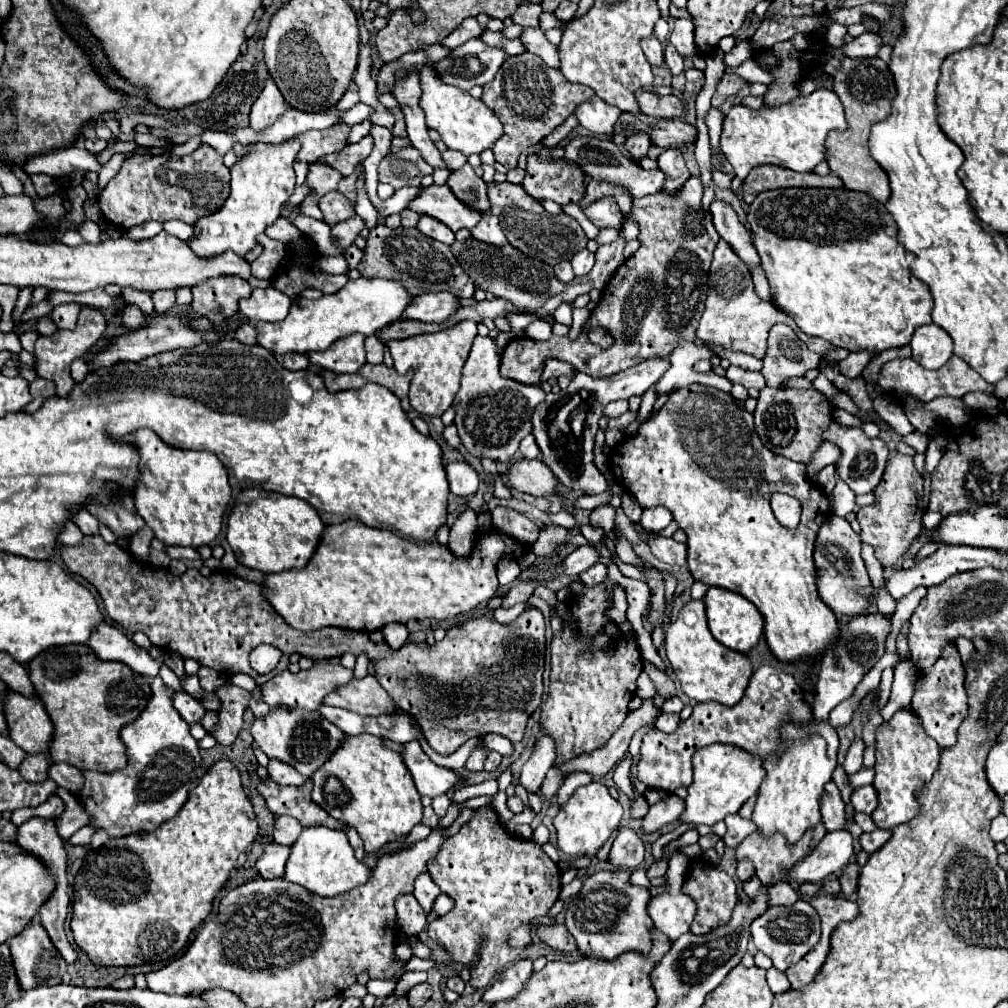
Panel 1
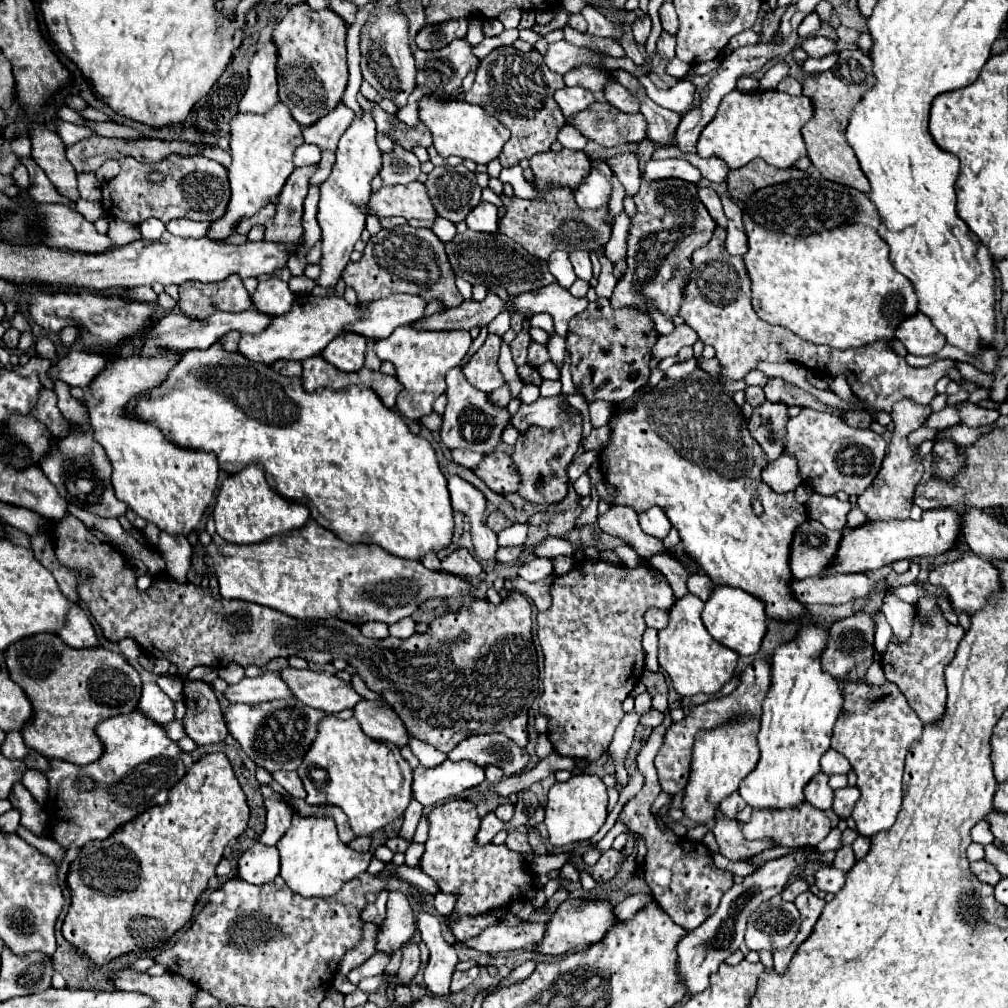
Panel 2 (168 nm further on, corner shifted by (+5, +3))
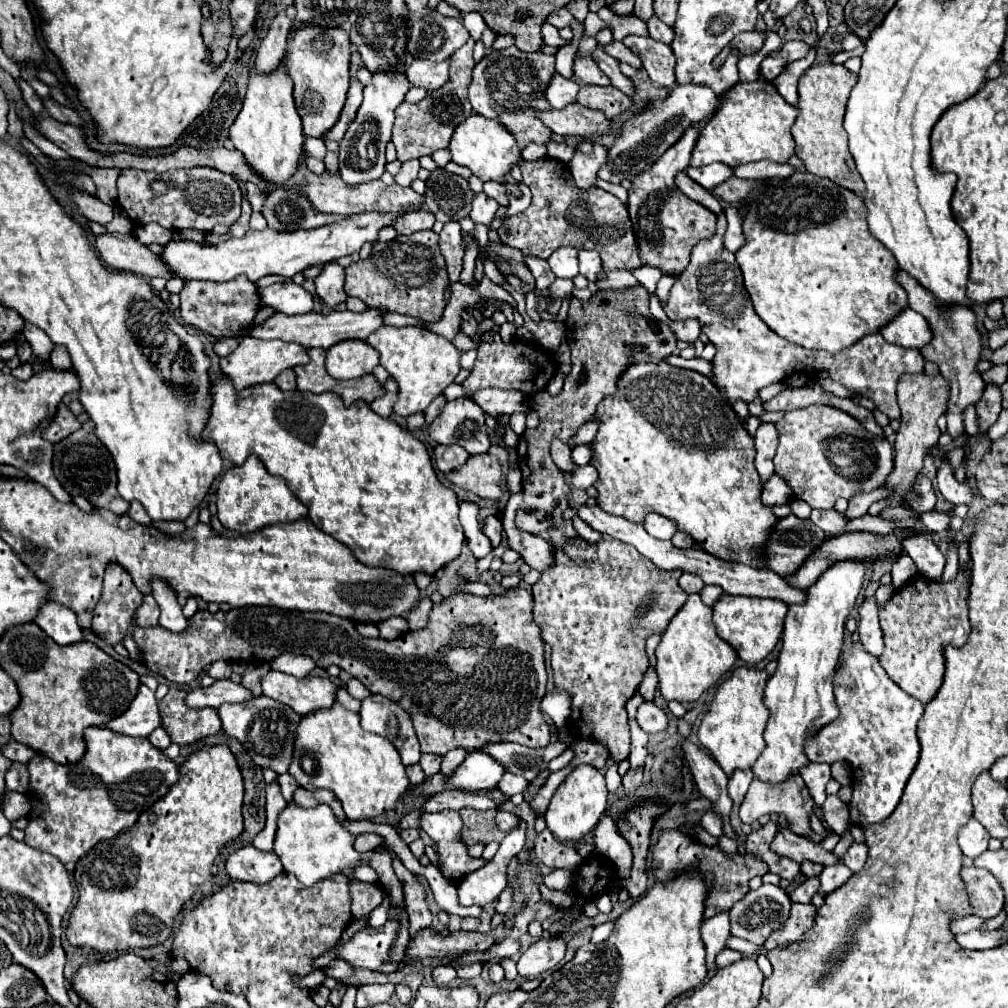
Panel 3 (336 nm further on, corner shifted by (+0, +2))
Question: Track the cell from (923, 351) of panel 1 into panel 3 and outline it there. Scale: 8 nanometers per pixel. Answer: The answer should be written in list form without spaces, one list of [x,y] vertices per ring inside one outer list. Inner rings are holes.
[[[905,308],[895,320],[891,320],[891,324],[883,326],[881,334],[891,344],[917,350],[931,340],[931,328],[927,320],[919,312],[913,312],[911,308]]]

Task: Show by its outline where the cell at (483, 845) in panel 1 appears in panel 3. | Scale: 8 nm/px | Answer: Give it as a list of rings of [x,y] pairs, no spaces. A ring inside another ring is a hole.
[[[455,810],[433,812],[433,814],[423,812],[419,826],[421,826],[421,830],[425,830],[433,838],[433,842],[437,842],[439,862],[441,862],[439,870],[449,880],[457,880],[459,876],[465,876],[485,864],[483,858],[479,858],[479,860],[469,858],[467,846],[463,846],[457,840],[463,822]]]

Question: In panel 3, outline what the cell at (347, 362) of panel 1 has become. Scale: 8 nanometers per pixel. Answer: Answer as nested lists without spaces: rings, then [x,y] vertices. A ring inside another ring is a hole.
[[[345,340],[327,350],[327,372],[335,380],[349,380],[371,374],[379,364],[379,352],[363,340]]]

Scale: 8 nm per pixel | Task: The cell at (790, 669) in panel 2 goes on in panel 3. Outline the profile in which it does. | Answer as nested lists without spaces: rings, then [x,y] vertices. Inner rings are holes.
[[[841,560],[839,564],[827,568],[823,578],[807,588],[807,604],[789,606],[777,670],[765,686],[765,706],[769,708],[769,720],[763,732],[765,750],[753,764],[755,778],[777,784],[797,774],[801,766],[809,762],[803,752],[807,736],[837,718],[839,710],[835,704],[831,678],[841,656],[845,620],[855,608],[855,600],[867,570],[869,562]]]

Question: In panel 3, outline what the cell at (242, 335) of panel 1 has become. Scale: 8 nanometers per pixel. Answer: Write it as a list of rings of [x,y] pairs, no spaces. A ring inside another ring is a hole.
[[[219,338],[219,340],[215,342],[215,346],[213,346],[213,352],[215,352],[217,356],[227,356],[227,354],[231,354],[237,346],[239,346],[239,340],[235,340],[235,338]]]

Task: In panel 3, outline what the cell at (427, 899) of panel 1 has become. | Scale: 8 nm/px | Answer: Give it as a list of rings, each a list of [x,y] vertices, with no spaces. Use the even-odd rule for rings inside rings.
[[[439,966],[439,968],[435,968],[435,970],[433,970],[433,982],[435,982],[437,986],[449,986],[455,978],[457,978],[455,968]]]

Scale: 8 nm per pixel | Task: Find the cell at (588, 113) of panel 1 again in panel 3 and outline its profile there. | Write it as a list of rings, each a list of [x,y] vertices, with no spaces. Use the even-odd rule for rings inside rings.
[[[555,74],[551,86],[547,86],[545,96],[553,108],[565,108],[567,104],[575,102],[577,92],[579,92],[579,84],[575,80],[567,80],[561,74]]]

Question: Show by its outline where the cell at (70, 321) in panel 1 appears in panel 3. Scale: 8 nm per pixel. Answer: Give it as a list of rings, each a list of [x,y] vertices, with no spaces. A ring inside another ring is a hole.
[[[55,346],[55,350],[51,352],[51,368],[53,370],[67,370],[67,368],[71,368],[71,360],[69,360],[69,354],[67,354],[65,348]]]

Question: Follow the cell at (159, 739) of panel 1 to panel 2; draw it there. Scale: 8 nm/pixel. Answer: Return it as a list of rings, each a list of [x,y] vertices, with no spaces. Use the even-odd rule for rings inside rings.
[[[134,709],[128,715],[118,715],[102,721],[96,727],[96,735],[104,743],[104,755],[102,759],[90,763],[90,765],[62,765],[58,759],[50,759],[52,769],[46,773],[50,781],[50,793],[46,811],[50,815],[50,837],[56,839],[62,847],[70,847],[70,843],[84,845],[94,839],[106,839],[110,837],[118,827],[124,823],[136,819],[146,809],[168,803],[168,795],[172,787],[186,775],[186,767],[180,759],[182,749],[176,741],[170,741],[164,727],[160,723],[154,723],[152,719],[146,719],[138,709]]]

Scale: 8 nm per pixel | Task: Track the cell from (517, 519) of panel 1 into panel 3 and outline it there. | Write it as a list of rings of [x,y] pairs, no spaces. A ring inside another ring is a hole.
[[[487,516],[485,524],[483,524],[483,534],[491,540],[493,548],[497,548],[501,544],[501,532],[503,532],[501,520],[497,516]]]

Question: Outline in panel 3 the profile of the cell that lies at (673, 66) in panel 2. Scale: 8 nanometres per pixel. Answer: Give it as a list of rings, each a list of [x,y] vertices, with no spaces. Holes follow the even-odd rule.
[[[627,36],[623,44],[641,58],[649,78],[665,88],[675,84],[675,56],[671,48],[651,36]]]

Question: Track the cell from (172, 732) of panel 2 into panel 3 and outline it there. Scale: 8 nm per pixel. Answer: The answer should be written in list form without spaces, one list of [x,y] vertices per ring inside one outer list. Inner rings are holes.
[[[157,728],[155,732],[151,732],[151,736],[147,740],[151,740],[151,744],[155,744],[155,748],[159,748],[159,750],[165,750],[171,744],[171,738],[167,736],[167,732],[163,728]]]

